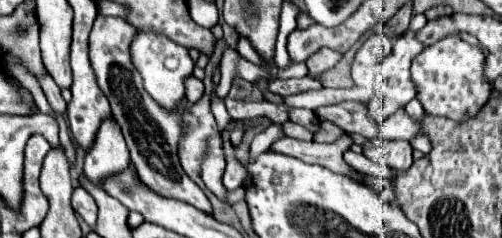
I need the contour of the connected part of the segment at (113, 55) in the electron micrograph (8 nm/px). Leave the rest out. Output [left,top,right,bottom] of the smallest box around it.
[90,16,212,214]

